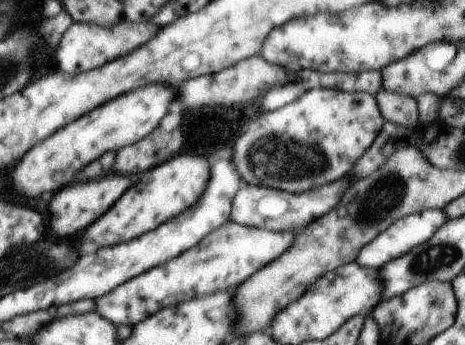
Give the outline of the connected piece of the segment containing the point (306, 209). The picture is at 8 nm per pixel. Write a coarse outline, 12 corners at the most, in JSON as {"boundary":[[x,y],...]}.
{"boundary":[[348,175],[290,193],[241,182],[230,218],[296,232],[327,214]]}

